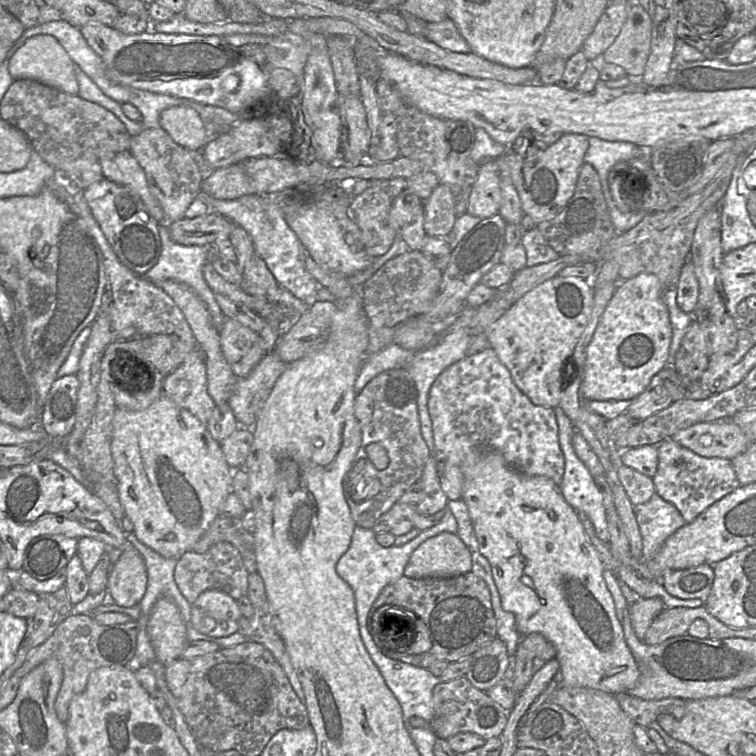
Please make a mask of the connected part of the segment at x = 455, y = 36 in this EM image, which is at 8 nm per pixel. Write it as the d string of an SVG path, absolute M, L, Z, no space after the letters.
M448 17L441 22L426 23L424 37L452 52L464 54L471 52L469 44L460 34L456 24Z

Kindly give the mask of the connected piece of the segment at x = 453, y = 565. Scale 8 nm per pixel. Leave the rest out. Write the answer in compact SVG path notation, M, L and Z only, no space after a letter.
M441 532L421 543L411 554L404 575L409 578L448 578L470 572L472 557L456 533Z

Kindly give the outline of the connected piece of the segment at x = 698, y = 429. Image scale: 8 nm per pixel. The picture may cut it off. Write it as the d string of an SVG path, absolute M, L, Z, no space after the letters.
M731 420L697 423L670 439L699 456L728 460L743 453L752 442Z

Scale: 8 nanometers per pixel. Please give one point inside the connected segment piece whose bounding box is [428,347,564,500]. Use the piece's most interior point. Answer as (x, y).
(475, 407)

